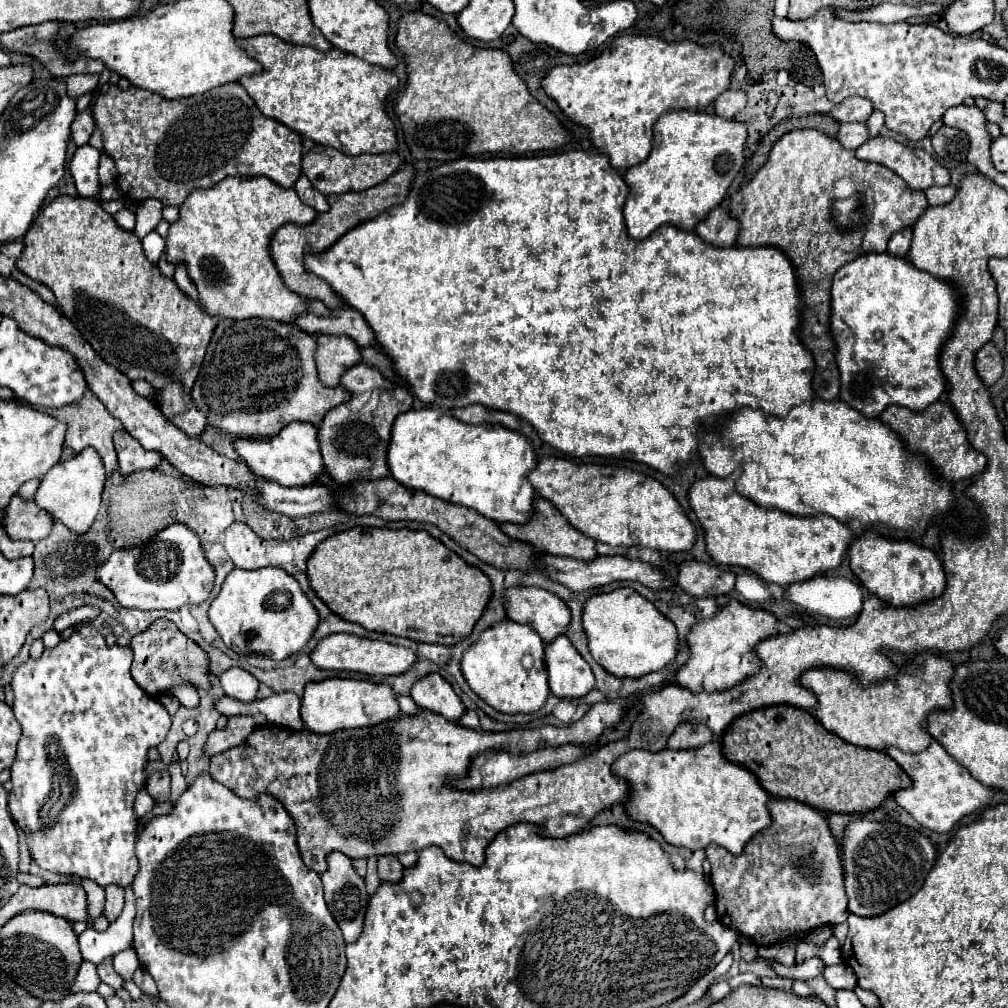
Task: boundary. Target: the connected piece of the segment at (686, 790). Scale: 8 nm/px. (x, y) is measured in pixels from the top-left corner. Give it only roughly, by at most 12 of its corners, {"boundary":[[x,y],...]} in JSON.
{"boundary":[[719,739],[629,751],[625,805],[669,845],[739,855],[771,797]]}

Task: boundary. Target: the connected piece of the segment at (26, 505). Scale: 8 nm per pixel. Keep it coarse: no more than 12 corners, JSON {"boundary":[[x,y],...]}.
{"boundary":[[17,495],[3,527],[13,539],[39,541],[51,533],[53,515]]}

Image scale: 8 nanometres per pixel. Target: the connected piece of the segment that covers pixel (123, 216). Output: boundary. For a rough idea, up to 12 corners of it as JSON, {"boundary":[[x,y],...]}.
{"boundary":[[121,209],[115,215],[119,227],[133,231],[135,213],[131,209]]}

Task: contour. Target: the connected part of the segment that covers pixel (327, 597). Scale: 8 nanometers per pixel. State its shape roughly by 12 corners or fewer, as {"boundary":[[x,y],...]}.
{"boundary":[[353,527],[309,557],[331,611],[467,639],[493,585],[427,531]]}

